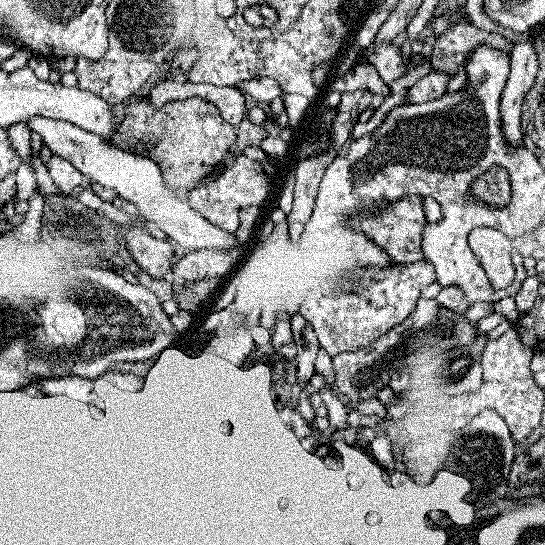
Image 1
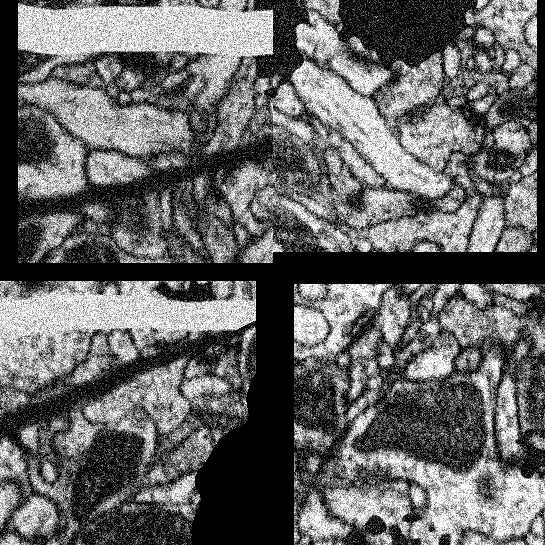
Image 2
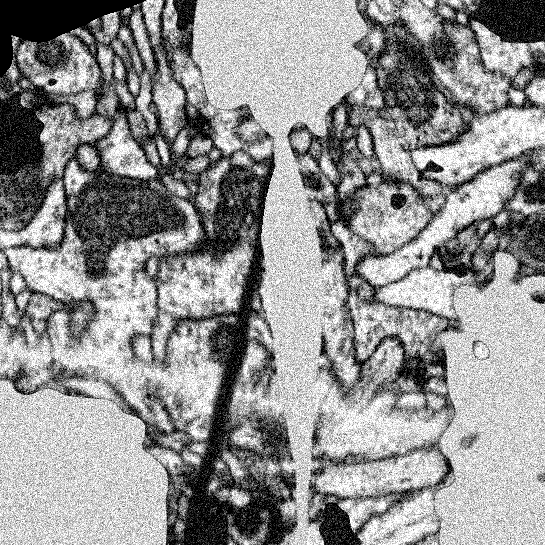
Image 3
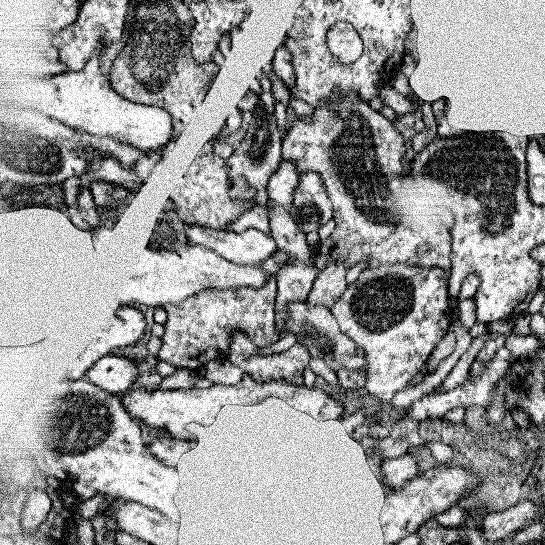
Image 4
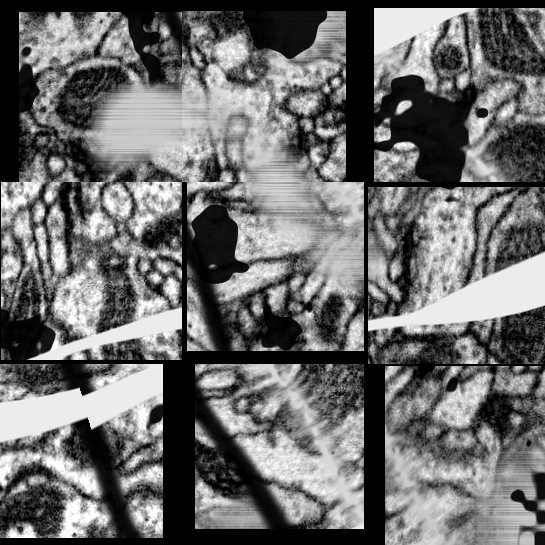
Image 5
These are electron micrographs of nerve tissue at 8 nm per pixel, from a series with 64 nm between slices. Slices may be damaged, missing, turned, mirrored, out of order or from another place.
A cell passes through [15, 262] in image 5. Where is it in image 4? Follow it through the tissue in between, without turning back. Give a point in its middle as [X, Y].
[247, 102]

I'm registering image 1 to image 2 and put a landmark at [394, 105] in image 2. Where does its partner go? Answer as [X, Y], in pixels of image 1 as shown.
[178, 164]

